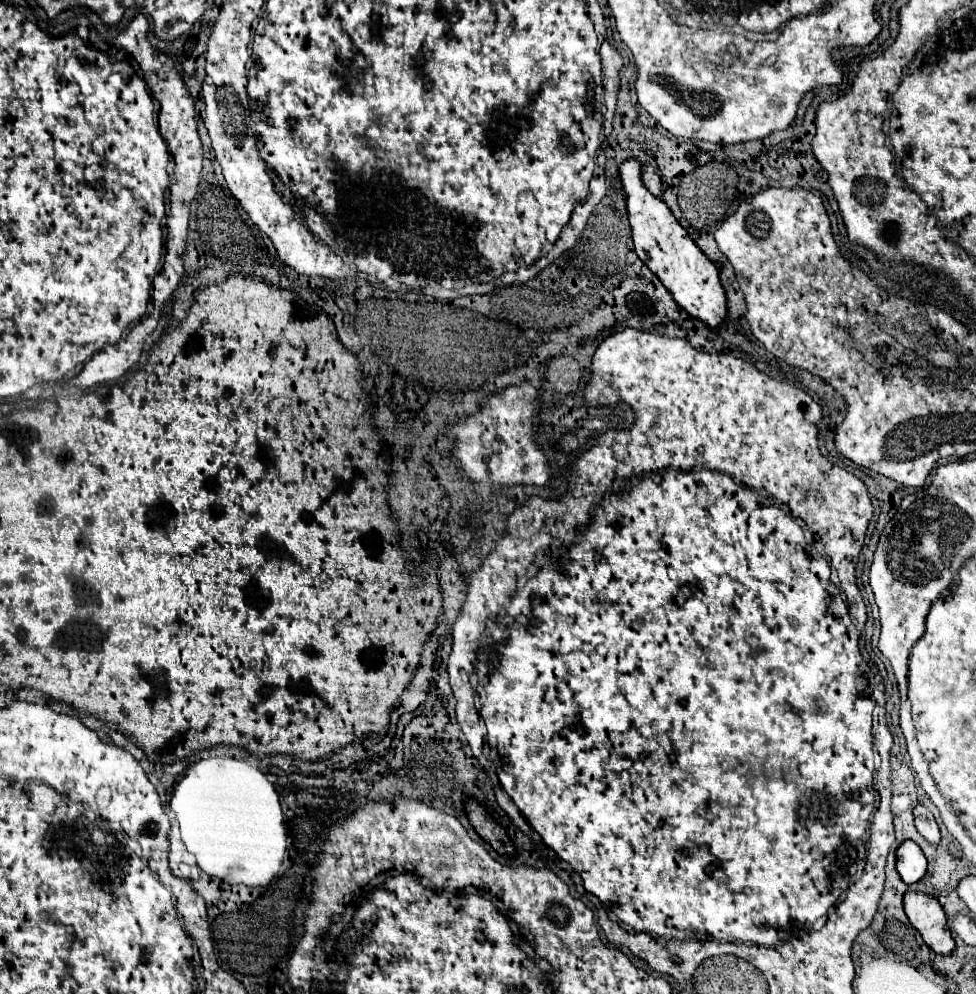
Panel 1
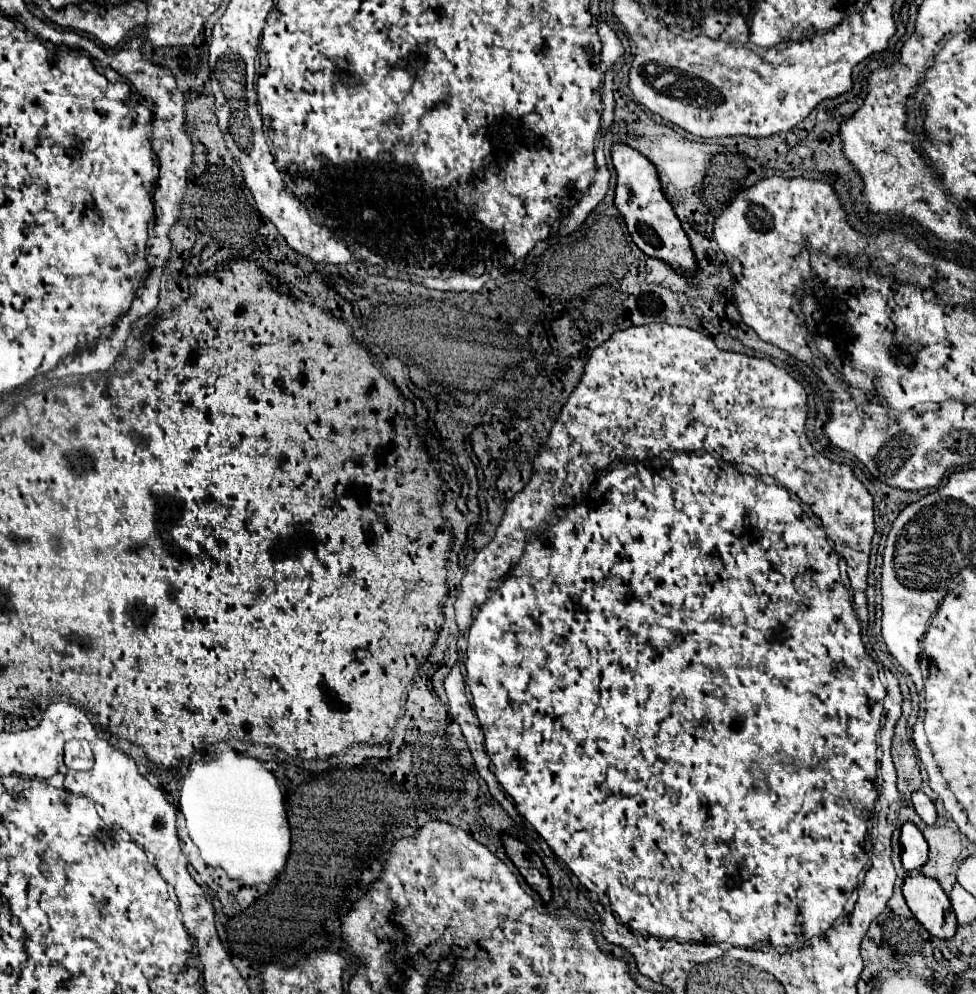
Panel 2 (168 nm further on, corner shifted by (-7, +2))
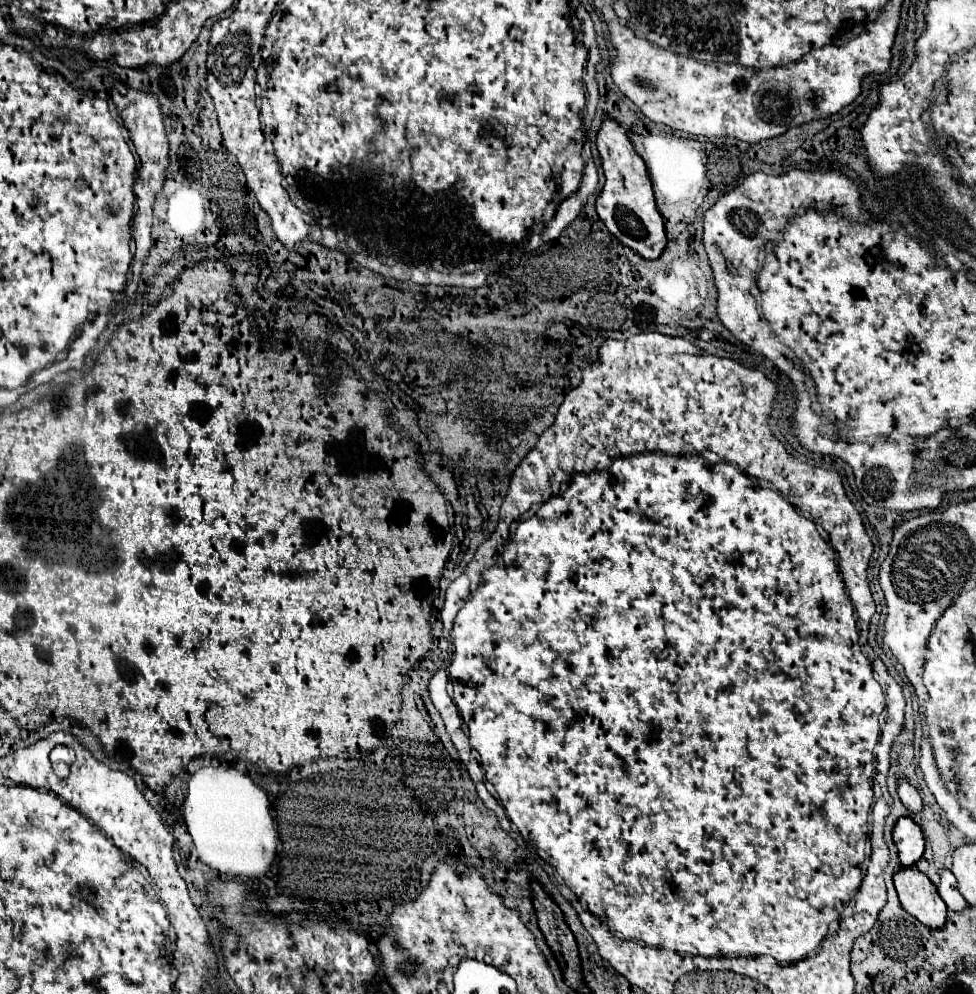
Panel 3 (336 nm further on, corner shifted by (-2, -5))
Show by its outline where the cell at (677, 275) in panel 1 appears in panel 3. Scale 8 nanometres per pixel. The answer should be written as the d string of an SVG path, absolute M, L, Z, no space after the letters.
M605 120L597 134L597 150L601 156L605 186L595 202L599 218L605 222L609 232L625 246L635 250L645 260L657 260L667 246L665 222L657 210L655 196L651 190L651 178L645 162L633 150L625 130L615 120Z

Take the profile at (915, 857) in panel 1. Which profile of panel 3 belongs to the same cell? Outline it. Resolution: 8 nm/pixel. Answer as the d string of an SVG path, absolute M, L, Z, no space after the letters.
M909 816L897 820L897 824L893 828L893 842L899 850L901 868L915 866L915 862L919 862L919 858L923 856L921 828Z

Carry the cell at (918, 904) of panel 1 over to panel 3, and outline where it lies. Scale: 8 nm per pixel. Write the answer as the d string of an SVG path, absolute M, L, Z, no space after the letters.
M915 866L901 868L893 874L893 882L905 912L913 914L913 918L933 930L945 926L947 906L925 874L921 874Z

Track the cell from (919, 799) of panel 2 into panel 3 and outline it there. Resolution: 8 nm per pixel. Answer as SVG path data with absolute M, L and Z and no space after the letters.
M899 780L899 788L897 788L897 792L899 792L899 798L901 798L903 806L905 806L909 812L917 814L917 812L923 810L923 800L921 800L919 792L917 792L907 780Z

